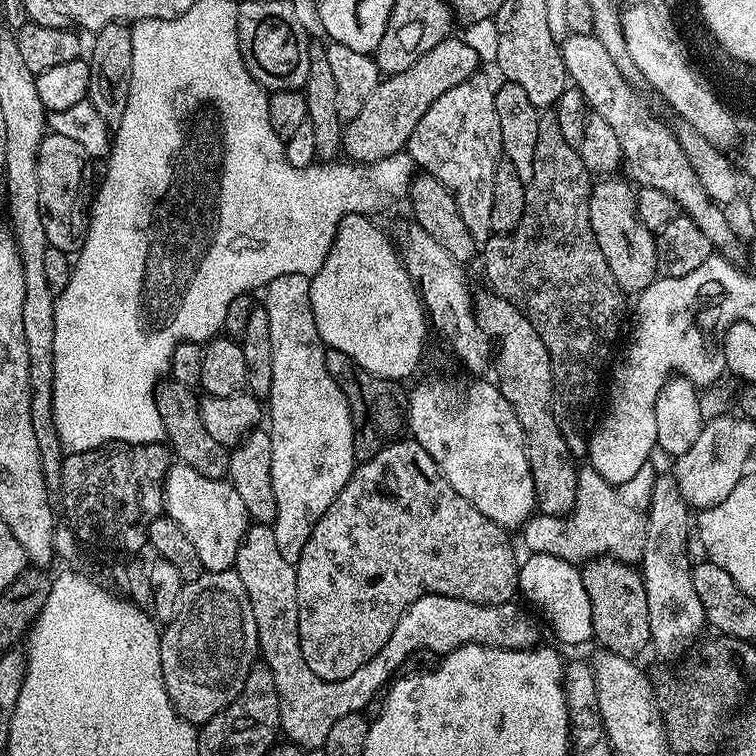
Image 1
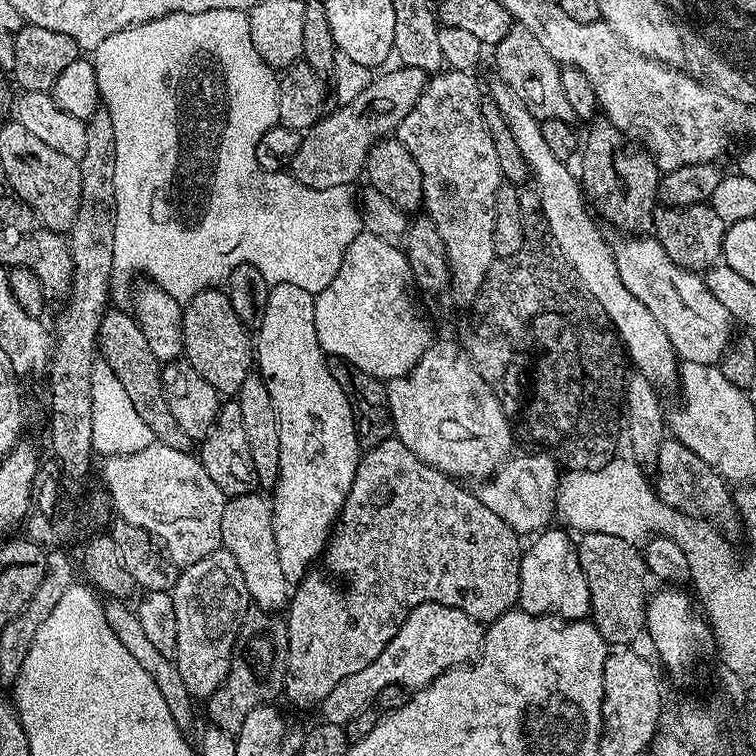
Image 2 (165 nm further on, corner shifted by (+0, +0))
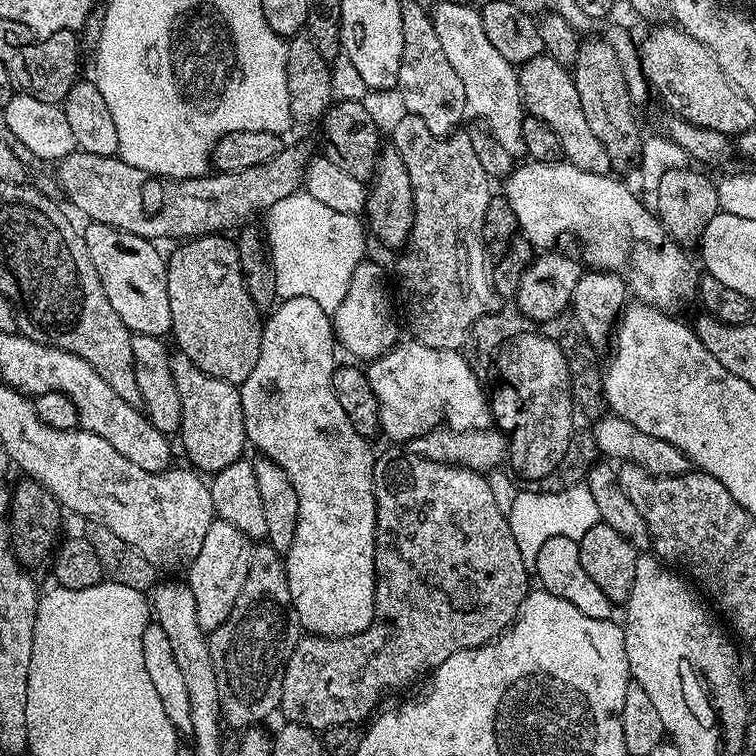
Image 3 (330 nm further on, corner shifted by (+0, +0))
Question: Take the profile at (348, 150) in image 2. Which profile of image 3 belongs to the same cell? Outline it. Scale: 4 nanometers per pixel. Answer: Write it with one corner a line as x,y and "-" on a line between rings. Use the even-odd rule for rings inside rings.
285,146
278,154
274,154
274,158
270,158
270,162
262,162
262,166
250,166
250,170
216,172
207,176
192,176
188,180
169,180
163,176
150,176
147,172
138,170
138,166
130,166
121,160
119,155
103,156
77,150
58,161
57,168
60,169
56,176
60,179
60,188
68,195
69,202
82,215
89,216
89,221
114,226
118,230
138,234
153,242
180,242
185,238
220,234
228,230
224,228
239,229
245,222
251,221
248,219
255,212
267,213
278,202
297,195
301,191
309,159
310,152
306,149

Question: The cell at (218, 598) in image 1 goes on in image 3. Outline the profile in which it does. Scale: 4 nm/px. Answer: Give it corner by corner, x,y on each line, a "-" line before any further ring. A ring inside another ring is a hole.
216,518
210,530
206,530
198,558
194,558
194,562
186,569
186,581
194,592
195,609
198,610
198,625
205,633
212,633
222,626
222,622
226,622
226,618
230,618
230,610
234,610
234,602
238,602
238,594
242,594
242,585
250,570
252,549
249,537
242,530
230,526
230,522

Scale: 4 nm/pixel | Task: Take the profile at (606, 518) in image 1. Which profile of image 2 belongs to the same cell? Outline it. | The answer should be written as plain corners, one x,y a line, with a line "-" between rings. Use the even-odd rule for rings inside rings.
535,451
529,456
513,455
505,460
475,489
482,506
494,510
494,514
498,514
498,518
502,518
502,522
510,525
517,534
539,534
545,531
553,523
556,512
556,489
560,487
562,479
561,465
547,452

